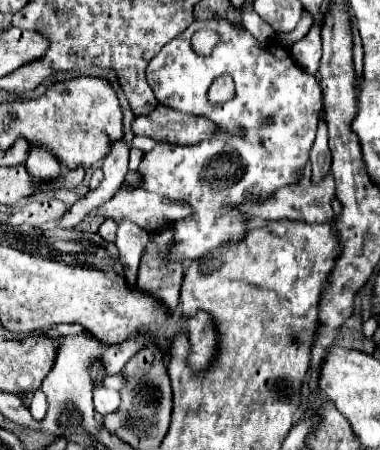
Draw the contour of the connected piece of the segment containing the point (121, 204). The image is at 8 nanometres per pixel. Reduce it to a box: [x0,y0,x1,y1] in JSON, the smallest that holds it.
[88,189,190,231]

